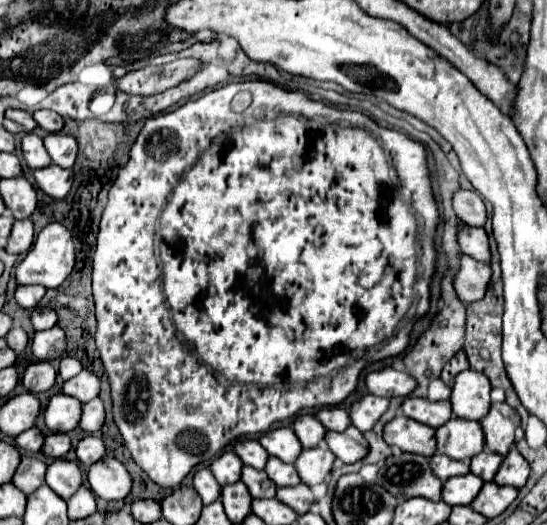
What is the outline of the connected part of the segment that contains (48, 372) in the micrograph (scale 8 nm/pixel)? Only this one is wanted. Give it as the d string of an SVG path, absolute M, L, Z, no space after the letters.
M34 362L26 368L22 376L22 384L34 394L50 390L54 386L54 380L56 380L56 370L50 362Z

